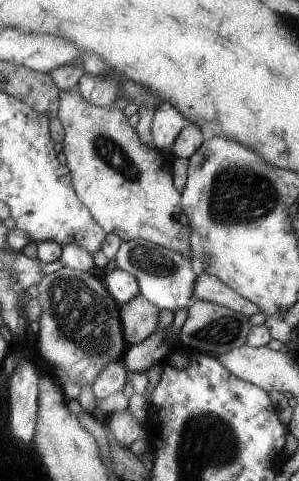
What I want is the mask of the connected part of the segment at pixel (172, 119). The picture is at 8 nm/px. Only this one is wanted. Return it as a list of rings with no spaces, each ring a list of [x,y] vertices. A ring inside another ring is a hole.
[[[168,104],[159,105],[155,111],[150,130],[153,145],[169,158],[179,133],[187,125],[187,119],[182,117],[179,111]]]

